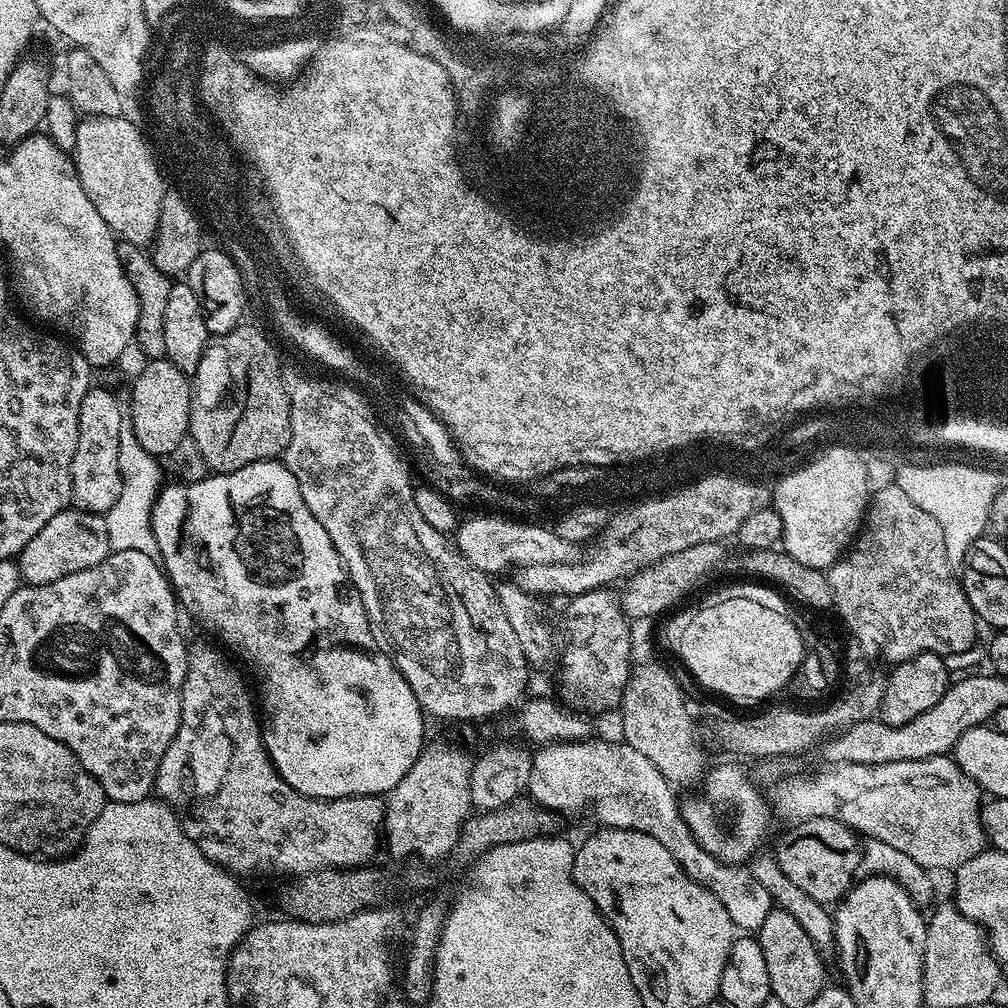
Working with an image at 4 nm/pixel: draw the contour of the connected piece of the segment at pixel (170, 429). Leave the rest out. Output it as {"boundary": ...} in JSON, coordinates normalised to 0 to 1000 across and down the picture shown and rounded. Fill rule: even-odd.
{"boundary":[[[151,355],[146,360],[131,381],[129,420],[137,438],[150,452],[166,454],[169,446],[173,446],[173,442],[177,442],[177,438],[181,438],[181,435],[187,432],[187,420],[190,410],[190,379],[188,370],[177,367],[177,363],[173,363],[173,359],[169,359],[166,355]]]}

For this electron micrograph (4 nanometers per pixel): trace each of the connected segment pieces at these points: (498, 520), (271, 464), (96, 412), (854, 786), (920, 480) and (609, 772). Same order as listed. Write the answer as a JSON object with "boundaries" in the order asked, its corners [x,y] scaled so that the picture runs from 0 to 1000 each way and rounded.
{"boundaries":[[[[486,510],[483,516],[474,514],[461,515],[450,529],[450,543],[457,548],[474,565],[485,569],[511,564],[513,562],[521,563],[527,560],[563,560],[568,555],[569,542],[558,534],[547,524],[539,524],[536,518],[517,518],[512,514],[499,516],[499,511]]],[[[277,455],[257,456],[231,468],[210,468],[188,480],[170,479],[164,479],[160,483],[151,503],[151,525],[157,538],[157,552],[162,565],[167,570],[167,576],[171,579],[182,606],[187,607],[193,618],[207,623],[219,635],[217,638],[235,656],[239,655],[237,658],[243,664],[246,662],[254,666],[254,675],[258,678],[259,694],[257,690],[256,702],[260,707],[262,739],[276,768],[292,784],[296,784],[296,788],[313,794],[334,794],[344,790],[380,791],[388,786],[391,780],[395,780],[395,776],[399,776],[399,772],[403,772],[403,764],[411,760],[415,748],[423,741],[423,707],[417,701],[407,677],[403,677],[389,652],[379,642],[374,628],[365,616],[357,586],[349,582],[335,546],[331,546],[331,538],[327,538],[327,530],[323,530],[319,518],[315,518],[312,510],[308,510],[308,502],[304,502],[292,470],[288,470],[288,466]]],[[[98,383],[88,385],[85,395],[81,395],[81,407],[77,411],[77,442],[73,446],[73,458],[71,459],[71,494],[76,504],[84,504],[87,508],[104,509],[108,508],[113,502],[113,498],[117,498],[117,490],[121,490],[121,470],[117,466],[117,438],[119,438],[119,428],[125,420],[125,413],[119,410],[119,401],[115,398],[115,393],[111,389],[102,389]]],[[[943,749],[924,750],[918,754],[896,754],[895,756],[875,756],[874,758],[839,758],[836,756],[818,757],[818,762],[811,764],[807,770],[782,770],[779,774],[771,776],[764,786],[764,801],[769,811],[779,813],[779,818],[794,817],[798,813],[803,813],[811,810],[812,812],[827,812],[831,815],[835,815],[839,820],[844,821],[846,825],[854,830],[862,833],[870,833],[877,835],[890,843],[895,843],[897,847],[901,847],[903,851],[911,857],[911,859],[920,863],[926,861],[941,861],[947,863],[952,861],[958,855],[962,855],[962,851],[966,851],[971,845],[977,844],[978,830],[976,820],[972,814],[972,804],[974,801],[974,783],[959,770],[948,758]]],[[[964,459],[944,460],[893,460],[889,465],[888,480],[900,490],[903,498],[919,506],[931,522],[935,522],[935,534],[938,537],[938,554],[945,565],[956,559],[958,546],[977,531],[980,503],[994,482],[990,470],[983,471],[977,465],[968,465]]],[[[584,732],[542,738],[533,741],[527,751],[523,789],[536,801],[561,811],[584,806],[592,813],[590,816],[600,821],[645,827],[645,831],[657,835],[657,839],[669,847],[688,875],[704,883],[704,887],[720,899],[720,907],[724,907],[727,919],[742,927],[753,926],[756,915],[768,900],[764,887],[760,887],[756,875],[748,871],[745,860],[721,857],[696,843],[685,819],[681,819],[675,806],[676,795],[671,794],[668,779],[635,745],[618,736],[602,738],[599,734]]]]}

